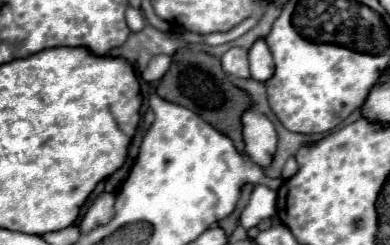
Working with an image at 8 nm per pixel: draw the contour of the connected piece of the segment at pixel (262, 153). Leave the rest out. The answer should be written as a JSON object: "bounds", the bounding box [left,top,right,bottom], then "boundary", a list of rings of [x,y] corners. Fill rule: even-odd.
{"bounds":[242,110,276,166],"boundary":[[[246,110],[242,114],[242,138],[244,138],[244,152],[258,164],[268,166],[276,152],[276,130],[272,122],[254,110]]]}

